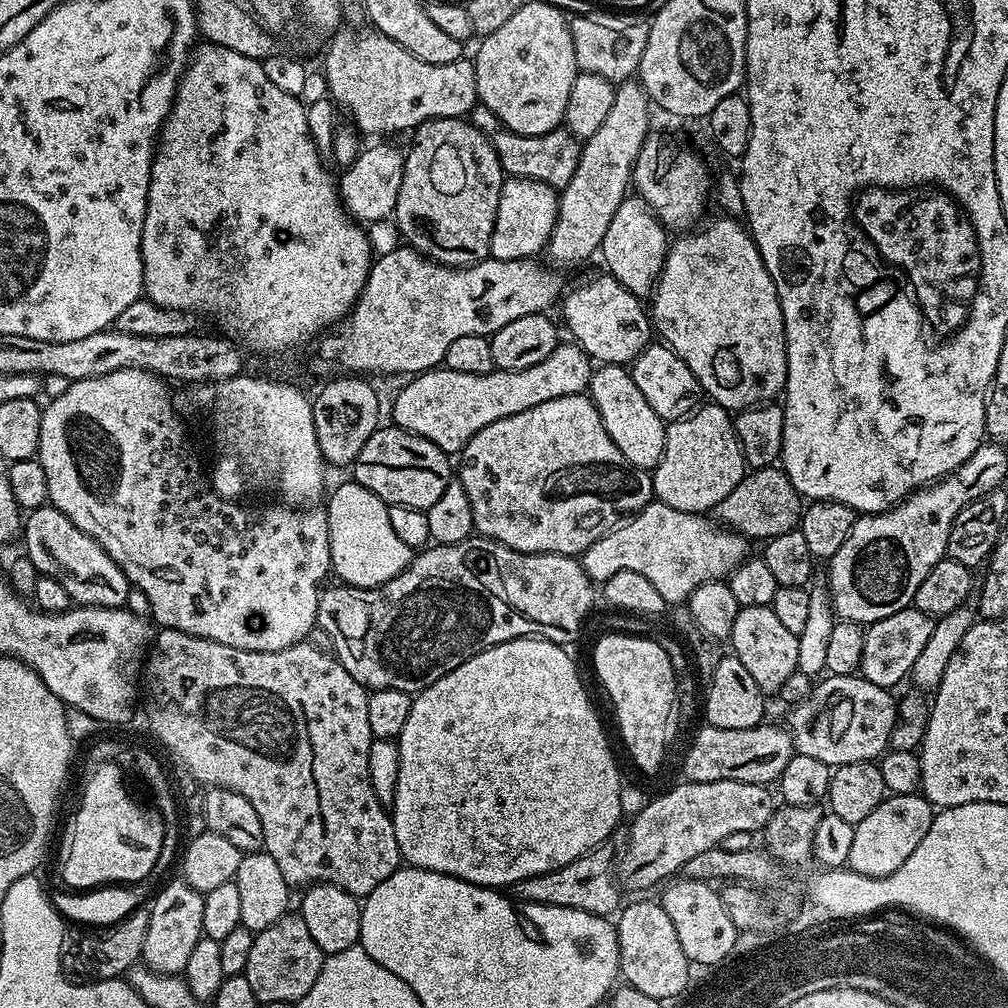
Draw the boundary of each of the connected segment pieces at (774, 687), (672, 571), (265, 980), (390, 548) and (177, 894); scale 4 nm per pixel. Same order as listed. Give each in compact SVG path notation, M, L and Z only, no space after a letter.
M770 606L741 608L734 618L731 644L731 655L736 656L742 666L746 666L748 673L754 677L754 682L758 682L765 694L779 693L782 682L786 682L790 674L798 671L798 636L786 630Z
M653 499L651 504L633 512L631 517L616 525L612 531L594 541L579 557L588 579L593 582L603 582L614 578L618 570L634 570L634 574L642 574L662 594L665 605L683 605L689 594L698 586L711 580L724 580L745 560L749 559L749 541L739 532L721 526L719 523L708 521L704 514L689 514L682 510L674 510L674 506L666 506L663 502Z
M285 914L278 918L278 922L274 922L274 926L266 926L266 930L255 933L254 946L250 946L250 959L242 974L250 982L261 1005L266 1002L286 1002L292 1006L308 993L310 986L314 986L314 978L318 978L322 970L324 957L324 951L318 946L318 942L314 942L304 919L299 914Z
M355 482L340 484L327 497L332 572L341 585L350 588L377 588L390 582L412 563L414 549L401 542L390 526L388 505L378 494Z
M182 878L172 880L150 904L150 926L146 930L143 963L163 975L183 973L194 946L198 945L204 927L202 926L202 906L204 898L195 892Z

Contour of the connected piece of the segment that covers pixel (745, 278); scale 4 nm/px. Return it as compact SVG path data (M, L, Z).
M721 219L712 220L709 224L701 223L695 230L685 231L683 234L677 235L680 236L677 240L675 237L671 241L668 253L664 258L660 276L656 279L656 286L650 293L650 301L652 300L652 308L650 304L650 319L655 335L668 347L676 351L678 358L682 358L682 362L686 362L686 366L690 366L690 370L694 370L694 374L701 386L704 387L705 393L715 403L729 410L743 410L757 407L765 402L775 401L784 391L784 383L788 377L784 319L782 318L782 306L778 298L778 290L762 262L758 246L752 240L752 233L748 231L747 227L739 219Z

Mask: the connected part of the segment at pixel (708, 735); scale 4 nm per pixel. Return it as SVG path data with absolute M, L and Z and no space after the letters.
M761 722L746 730L722 730L704 726L692 740L684 756L684 772L694 784L702 782L750 782L772 786L786 770L786 762L794 754L792 735L787 727Z

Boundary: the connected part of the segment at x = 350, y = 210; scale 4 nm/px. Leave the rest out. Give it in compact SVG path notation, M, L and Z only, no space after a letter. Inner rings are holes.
M376 142L373 148L365 147L356 156L353 164L347 165L343 169L344 177L339 177L338 191L340 203L344 206L344 211L353 220L361 225L376 224L379 220L384 220L393 215L398 202L398 190L402 186L404 177L404 157L403 151L399 152L388 142Z

